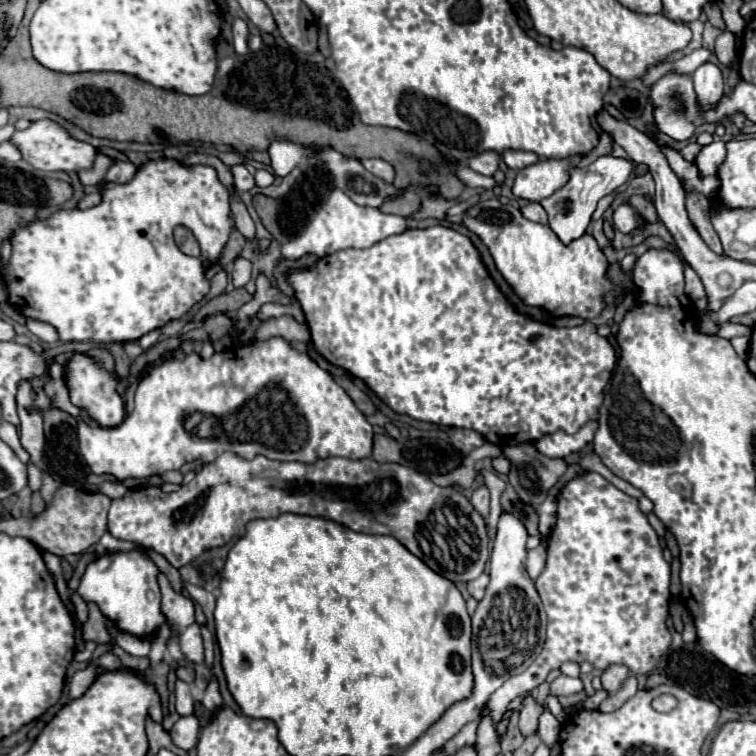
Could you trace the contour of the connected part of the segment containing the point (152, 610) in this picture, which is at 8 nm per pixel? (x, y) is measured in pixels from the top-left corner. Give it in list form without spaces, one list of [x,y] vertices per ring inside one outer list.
[[[137,549],[127,553],[111,553],[87,565],[77,593],[85,599],[85,603],[95,603],[103,617],[113,621],[117,629],[137,637],[151,637],[165,623],[157,575],[157,565]]]

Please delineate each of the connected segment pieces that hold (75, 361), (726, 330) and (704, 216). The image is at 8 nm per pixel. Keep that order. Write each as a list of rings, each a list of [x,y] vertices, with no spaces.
[[[73,353],[73,357],[65,363],[65,385],[69,389],[71,403],[79,409],[85,409],[101,427],[117,427],[125,419],[125,403],[117,393],[117,379],[97,357]]]
[[[729,321],[717,323],[717,327],[719,327],[717,335],[723,337],[723,339],[733,339],[733,337],[737,337],[737,335],[749,335],[749,333],[751,333],[751,327],[735,325],[735,323],[729,323]]]
[[[685,191],[685,209],[687,209],[687,215],[689,215],[691,223],[695,225],[697,233],[701,235],[701,239],[703,239],[717,255],[723,255],[723,253],[721,253],[719,237],[717,237],[717,233],[713,231],[711,221],[709,221],[711,201],[709,201],[705,195]]]

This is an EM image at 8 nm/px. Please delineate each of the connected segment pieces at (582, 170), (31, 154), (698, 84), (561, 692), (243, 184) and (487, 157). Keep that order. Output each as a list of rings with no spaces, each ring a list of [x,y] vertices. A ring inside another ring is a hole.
[[[613,155],[599,157],[589,167],[573,167],[569,181],[561,189],[557,189],[553,195],[549,195],[541,201],[543,209],[549,215],[549,227],[553,229],[553,233],[559,237],[559,241],[563,245],[569,245],[571,241],[575,241],[587,233],[599,199],[613,193],[617,187],[621,187],[629,179],[631,171],[633,171],[633,165],[625,159],[617,159]]]
[[[49,119],[31,123],[29,129],[25,129],[25,131],[15,131],[11,139],[23,151],[23,159],[41,171],[81,171],[81,169],[91,167],[91,163],[97,155],[95,147],[91,147],[89,143],[71,139],[61,125],[57,125]]]
[[[703,63],[701,67],[697,67],[693,71],[693,83],[703,107],[713,107],[725,93],[721,69],[713,63]]]
[[[559,675],[553,683],[551,683],[551,693],[555,697],[565,697],[565,695],[575,695],[583,691],[583,681],[579,677],[567,677],[567,675]]]
[[[235,165],[231,167],[233,171],[233,177],[235,177],[235,187],[237,191],[251,191],[255,187],[255,181],[253,181],[253,175],[245,169],[245,165]]]
[[[487,151],[487,153],[483,153],[483,155],[475,155],[475,157],[467,159],[467,165],[469,165],[473,171],[481,173],[481,175],[493,177],[495,171],[499,169],[499,155],[493,153],[493,151]]]

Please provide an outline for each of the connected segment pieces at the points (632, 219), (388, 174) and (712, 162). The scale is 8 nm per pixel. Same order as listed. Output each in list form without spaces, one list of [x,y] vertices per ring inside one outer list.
[[[621,205],[619,209],[615,209],[613,213],[613,221],[615,221],[615,227],[623,233],[629,233],[631,229],[639,227],[639,221],[637,221],[637,215],[635,215],[635,209],[631,205]]]
[[[361,159],[361,163],[375,177],[383,179],[385,183],[393,183],[393,179],[395,179],[395,167],[389,161],[385,161],[385,159]]]
[[[713,141],[711,145],[705,145],[701,149],[701,153],[695,159],[695,165],[699,169],[699,177],[707,177],[707,175],[717,175],[721,163],[727,157],[727,149],[725,149],[725,141]]]

